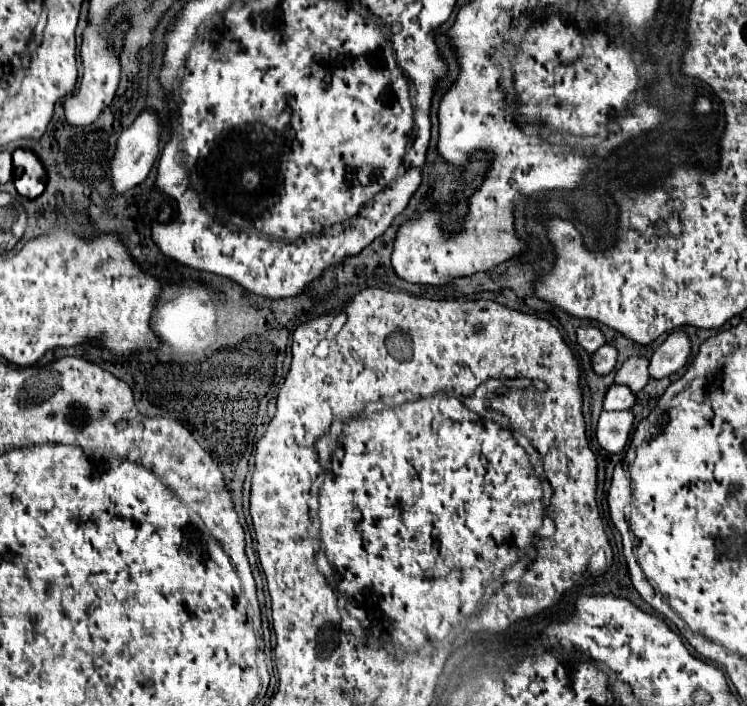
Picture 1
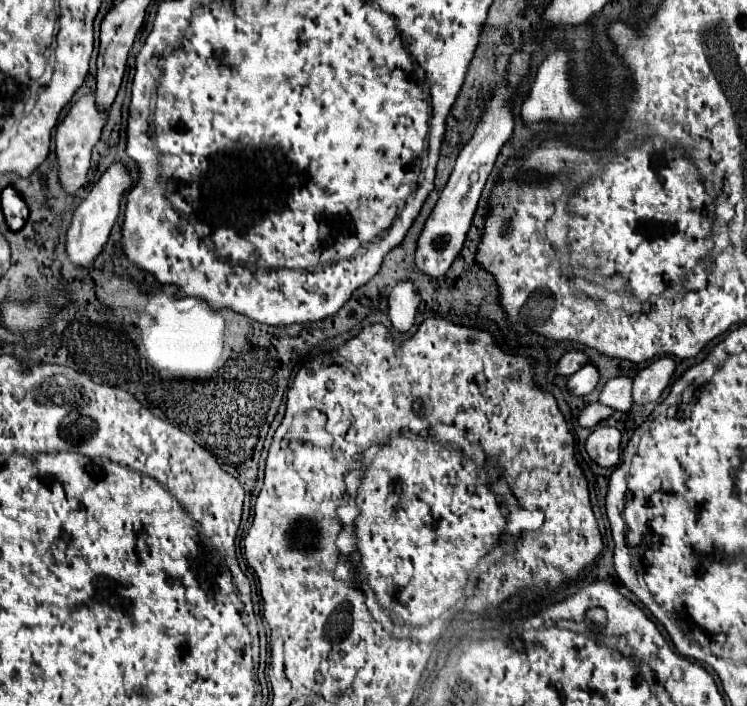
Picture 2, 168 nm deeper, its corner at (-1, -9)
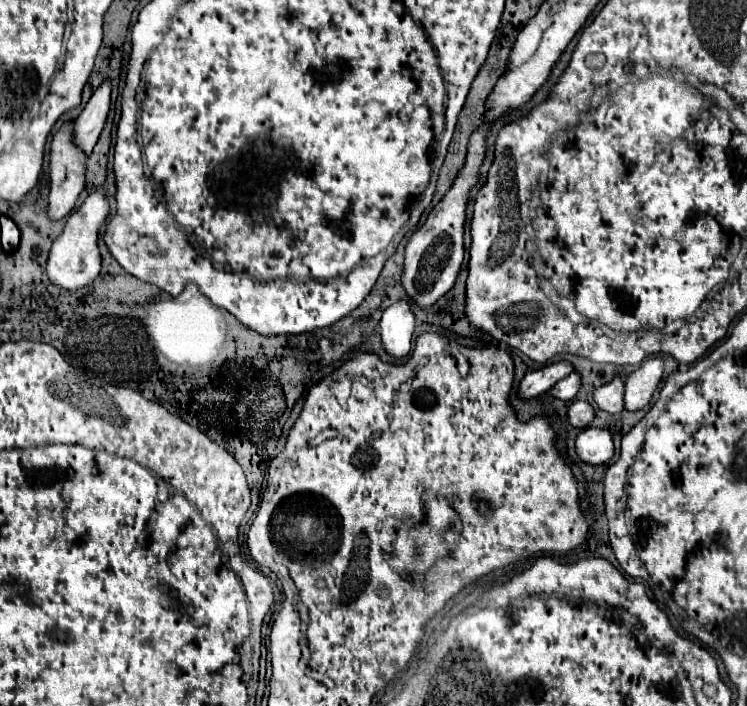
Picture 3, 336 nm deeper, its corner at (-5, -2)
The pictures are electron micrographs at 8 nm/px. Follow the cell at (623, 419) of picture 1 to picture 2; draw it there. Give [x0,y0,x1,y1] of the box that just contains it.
[586,426,622,468]

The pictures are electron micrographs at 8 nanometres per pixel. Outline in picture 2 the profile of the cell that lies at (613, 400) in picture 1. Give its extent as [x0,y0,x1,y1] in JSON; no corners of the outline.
[578,402,614,428]

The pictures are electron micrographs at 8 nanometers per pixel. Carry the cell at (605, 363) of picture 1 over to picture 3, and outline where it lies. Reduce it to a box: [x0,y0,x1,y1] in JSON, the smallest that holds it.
[550,373,580,401]

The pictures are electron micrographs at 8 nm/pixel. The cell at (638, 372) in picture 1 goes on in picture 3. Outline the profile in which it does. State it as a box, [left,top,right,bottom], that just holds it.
[594,377,624,415]

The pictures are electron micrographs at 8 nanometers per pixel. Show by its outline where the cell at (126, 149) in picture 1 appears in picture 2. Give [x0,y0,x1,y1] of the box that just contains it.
[66,162,132,266]

